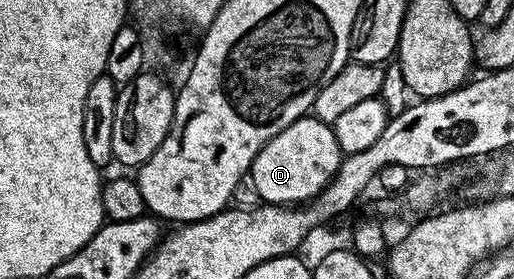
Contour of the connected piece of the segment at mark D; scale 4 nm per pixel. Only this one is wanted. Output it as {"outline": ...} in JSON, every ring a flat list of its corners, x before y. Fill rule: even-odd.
{"outline":[[306,115,300,117,291,127,279,131,255,155,251,170,253,189,262,202,270,205,292,205,308,203,318,197,333,181,339,171,343,154,328,121]]}

